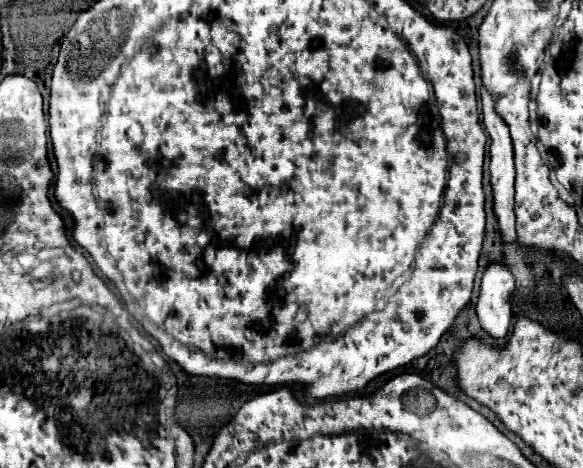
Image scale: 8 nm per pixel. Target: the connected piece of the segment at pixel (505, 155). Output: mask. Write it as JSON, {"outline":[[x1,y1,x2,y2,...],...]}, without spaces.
{"outline":[[482,87,480,91,480,101,482,101,482,115,484,115,484,127,492,139,490,145,490,185,492,185,492,195,494,195,494,215,498,223,498,233,502,237,502,243,512,245,516,241,516,229,514,229,514,151,512,151,512,139,508,125,504,119,496,113,494,99,492,95]]}

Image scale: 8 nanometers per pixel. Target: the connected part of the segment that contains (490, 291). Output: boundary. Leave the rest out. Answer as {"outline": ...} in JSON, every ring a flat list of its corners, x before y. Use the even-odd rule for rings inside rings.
{"outline":[[490,265,482,277,476,315,482,329,494,337,506,337,512,321,514,277,504,265]]}

